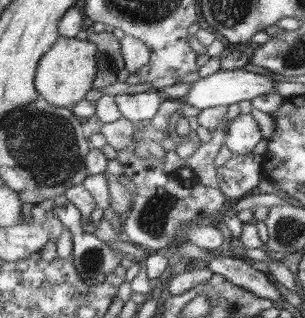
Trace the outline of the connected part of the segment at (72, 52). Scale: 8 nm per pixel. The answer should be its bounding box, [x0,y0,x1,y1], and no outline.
[34,36,98,107]

